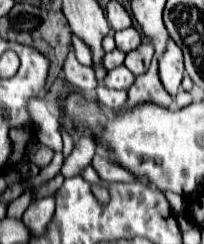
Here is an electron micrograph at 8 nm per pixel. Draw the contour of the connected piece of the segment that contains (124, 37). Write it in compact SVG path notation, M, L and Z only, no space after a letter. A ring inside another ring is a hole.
M129 26L129 28L121 30L121 32L115 32L115 42L117 42L119 50L131 52L143 42L143 34L139 34L139 30L135 26Z

